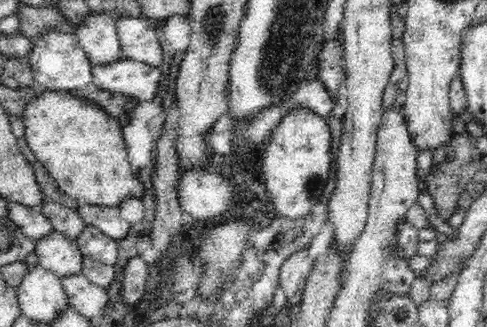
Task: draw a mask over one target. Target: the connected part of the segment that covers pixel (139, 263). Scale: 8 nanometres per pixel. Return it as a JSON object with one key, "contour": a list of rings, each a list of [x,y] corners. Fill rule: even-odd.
{"contour":[[[139,255],[130,258],[125,264],[120,294],[129,308],[144,296],[148,274],[148,264]]]}

